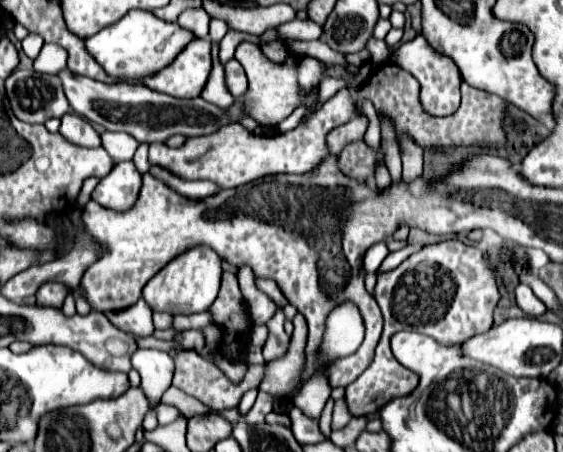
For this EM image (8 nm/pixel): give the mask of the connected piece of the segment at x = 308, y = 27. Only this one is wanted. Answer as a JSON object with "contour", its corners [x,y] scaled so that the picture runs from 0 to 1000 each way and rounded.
{"contour":[[[520,42],[513,51],[496,55],[492,69],[503,86],[570,86],[574,82],[574,60],[549,42]]]}

